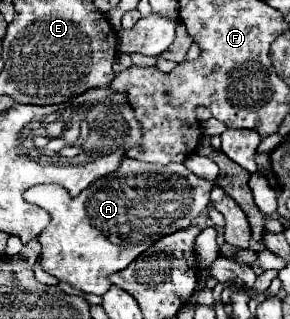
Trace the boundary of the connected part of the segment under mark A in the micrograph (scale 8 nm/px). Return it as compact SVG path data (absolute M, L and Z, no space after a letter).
M124 157L116 171L96 179L94 183L90 183L88 189L84 189L84 193L76 197L70 197L70 193L60 185L36 185L27 189L23 197L50 213L50 225L40 235L42 245L40 265L44 267L44 271L60 281L70 283L72 287L84 293L104 295L110 289L108 275L126 269L138 255L142 255L158 239L190 227L190 223L208 207L212 187L214 187L212 181L204 181L192 175L182 163L152 165L146 161Z

